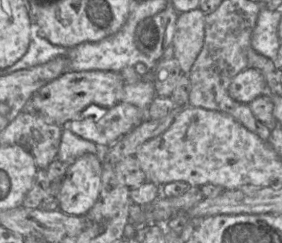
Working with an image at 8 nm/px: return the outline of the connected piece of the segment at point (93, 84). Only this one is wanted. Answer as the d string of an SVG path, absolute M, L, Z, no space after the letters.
M65 72L35 92L22 110L34 110L42 115L46 122L53 122L62 127L68 121L80 119L81 112L90 105L110 109L121 102L124 84L120 72Z

